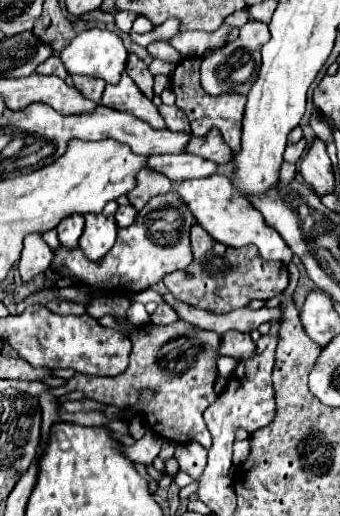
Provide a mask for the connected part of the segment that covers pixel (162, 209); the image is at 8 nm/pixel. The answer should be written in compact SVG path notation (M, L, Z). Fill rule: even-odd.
M171 191L165 195L153 197L141 213L137 213L135 221L127 229L119 229L117 241L113 249L101 259L101 263L89 261L83 251L77 249L65 249L59 247L55 251L53 265L55 267L67 267L75 273L75 281L83 285L91 285L95 289L111 287L113 293L125 293L125 291L143 291L155 283L159 283L167 273L185 269L191 259L191 243L189 243L189 229L195 223L191 211L181 203L181 197Z

